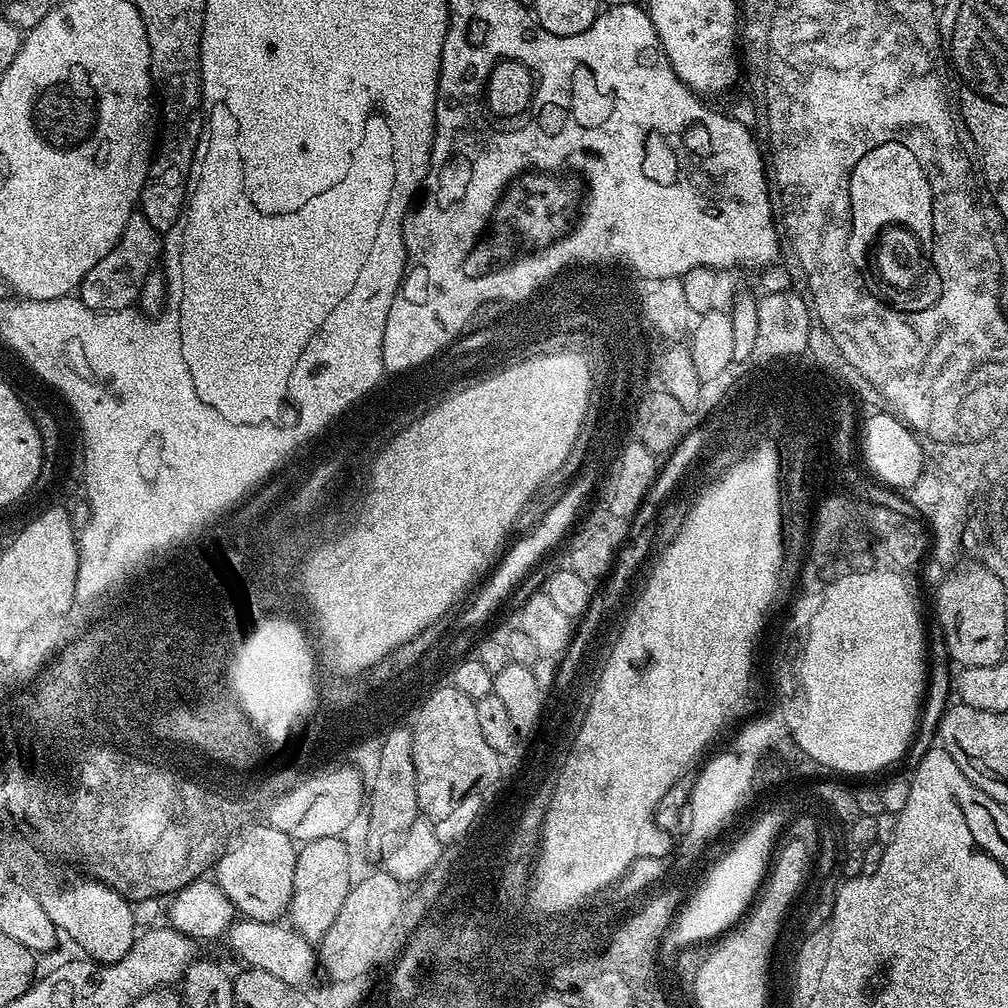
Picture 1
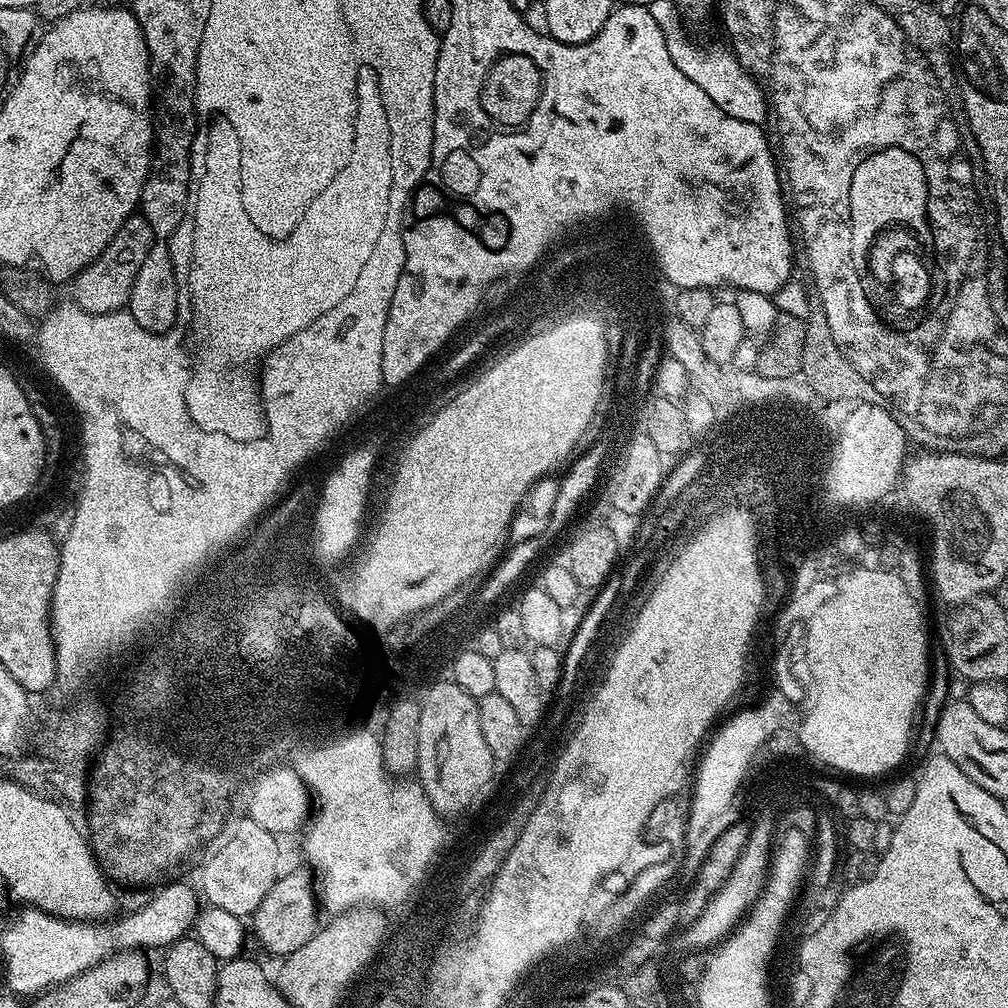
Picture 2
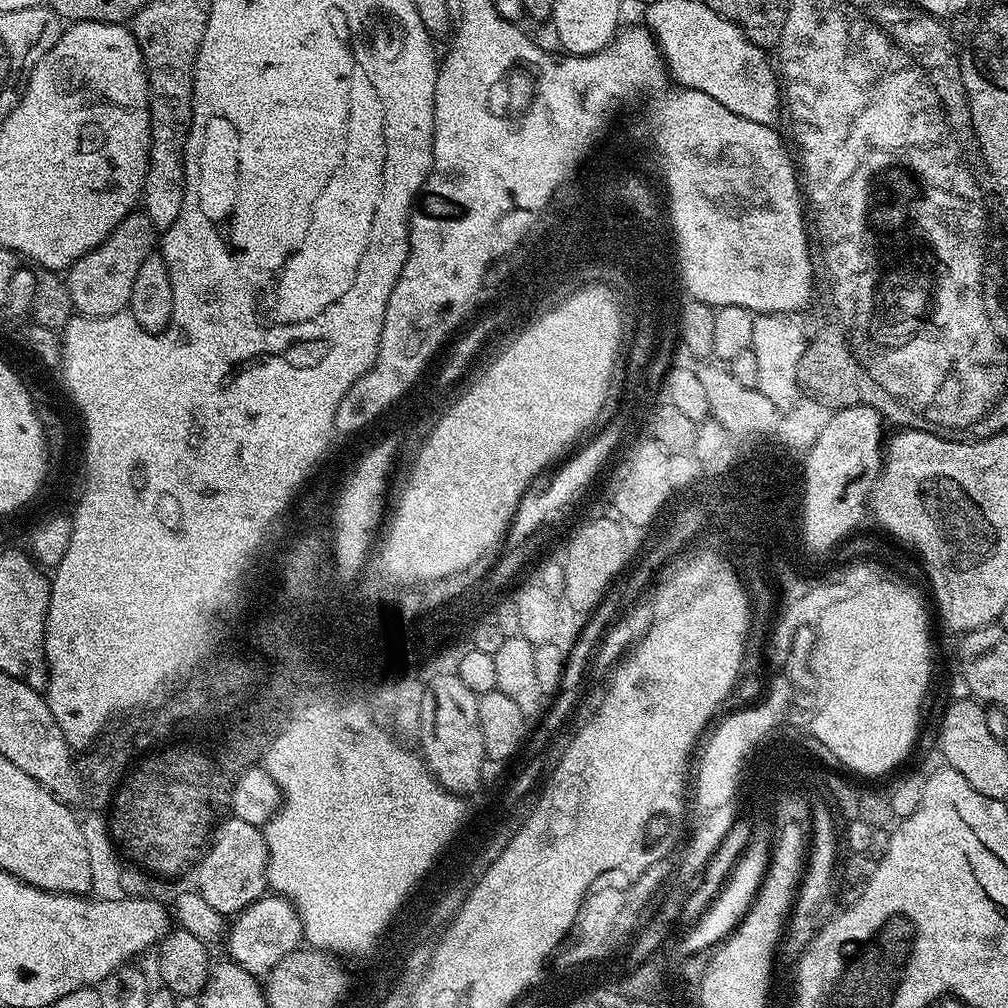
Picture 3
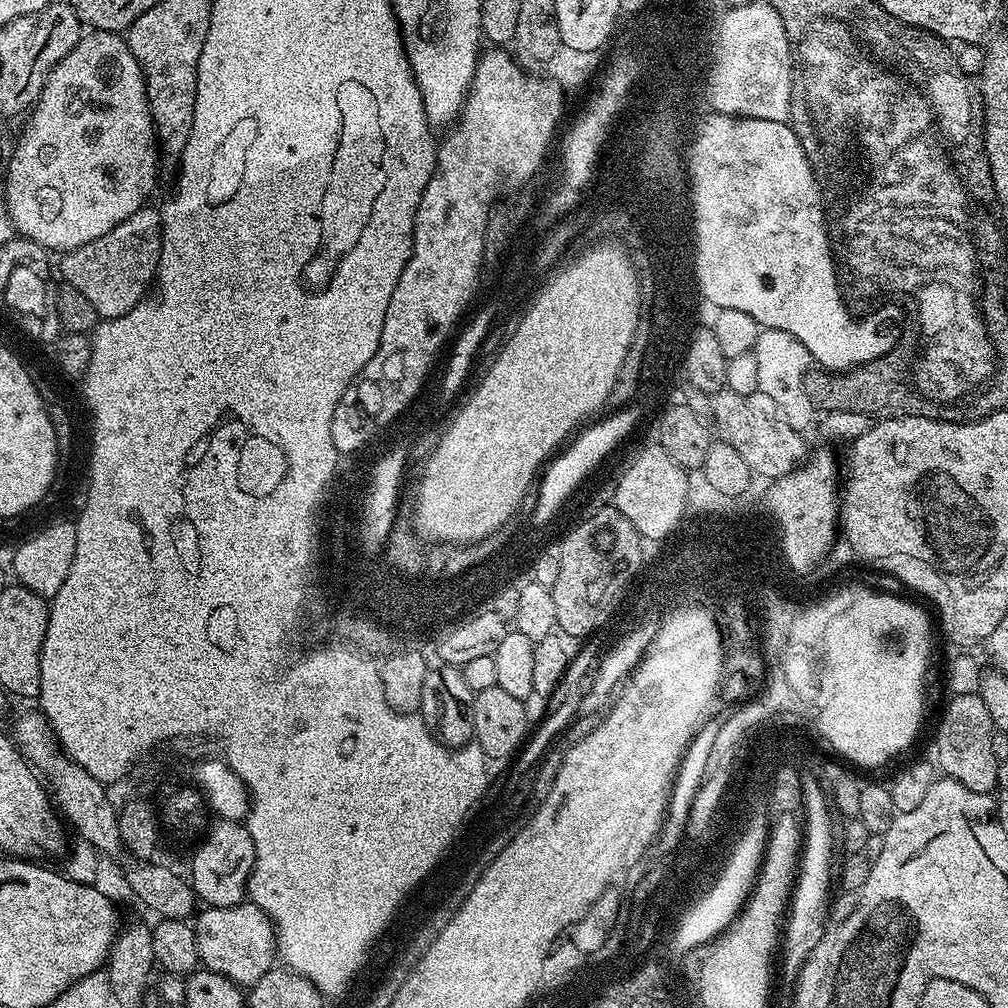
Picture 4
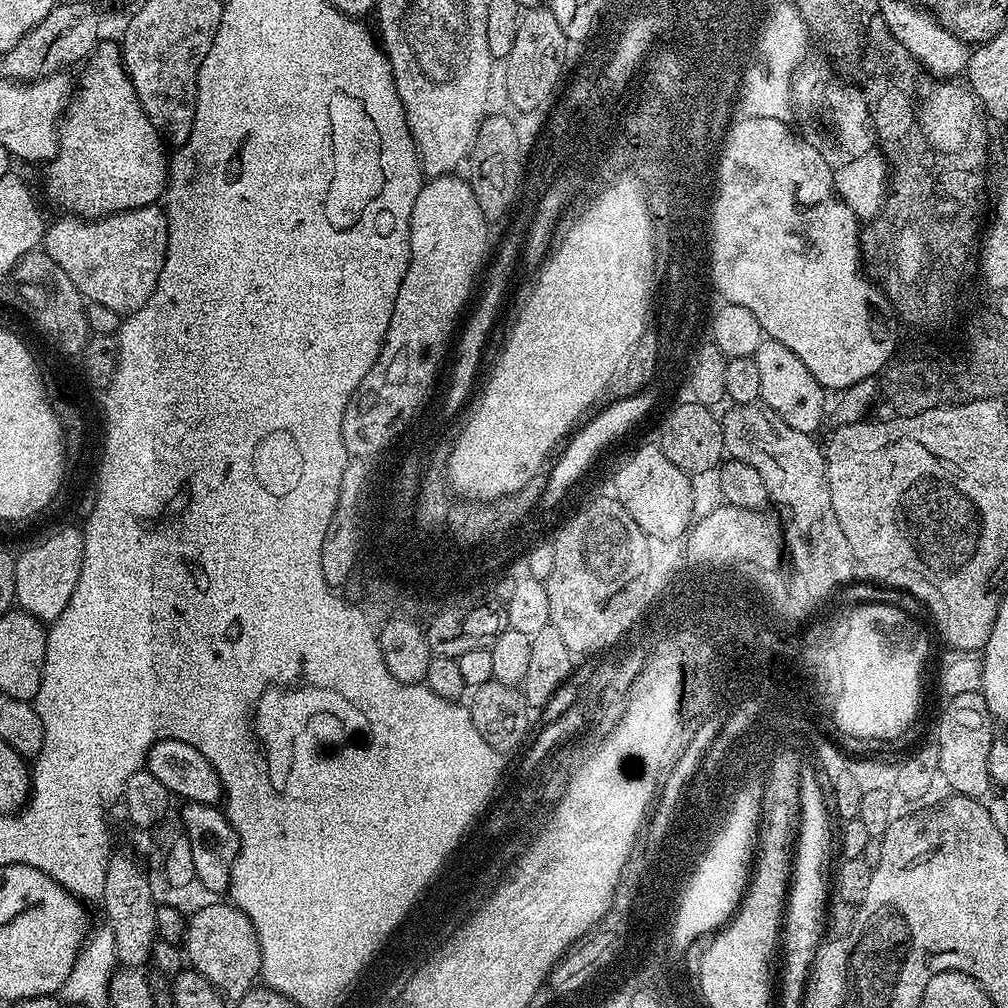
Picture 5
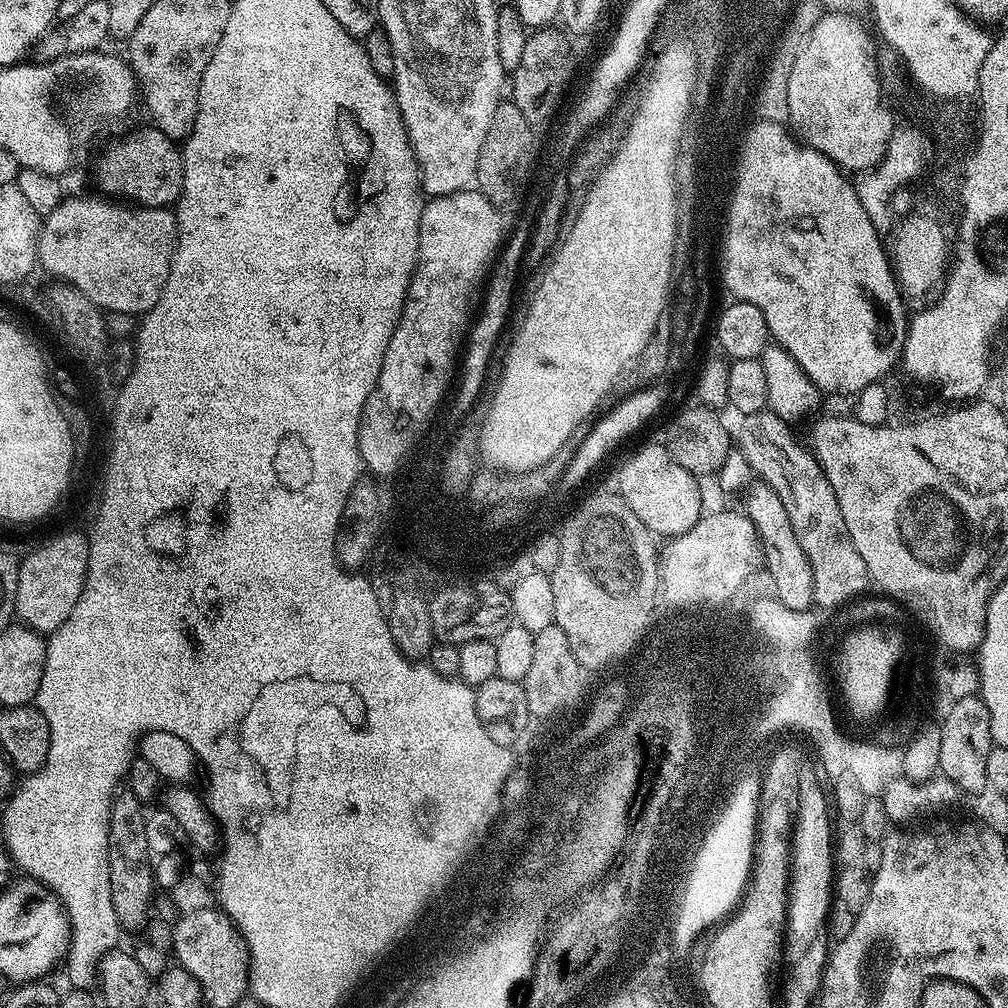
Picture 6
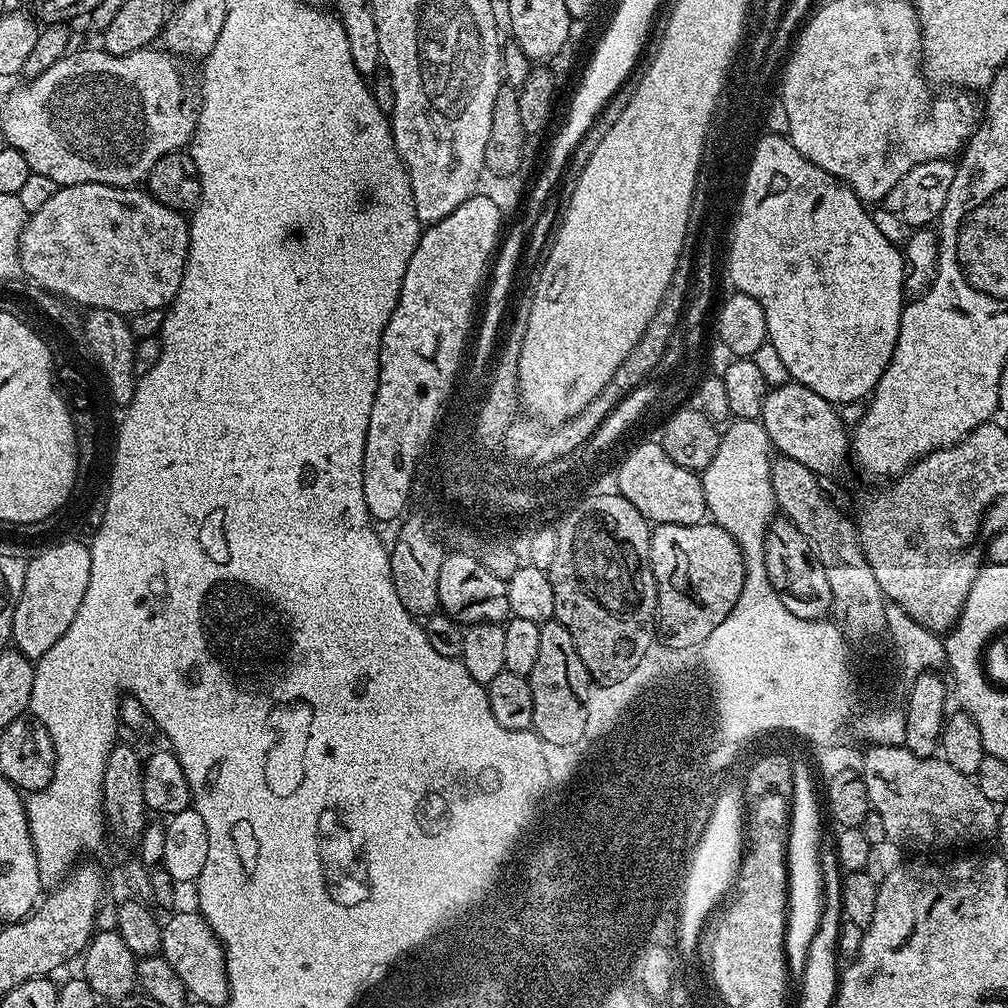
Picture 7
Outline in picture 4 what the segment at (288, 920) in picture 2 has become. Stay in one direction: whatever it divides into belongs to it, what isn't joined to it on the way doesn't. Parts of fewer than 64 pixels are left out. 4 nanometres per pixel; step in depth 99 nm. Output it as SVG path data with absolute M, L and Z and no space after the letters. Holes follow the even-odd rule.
M241 902L229 908L205 907L203 911L194 920L200 964L207 971L230 978L235 984L257 984L278 960L276 927L272 925L271 918L251 902Z

